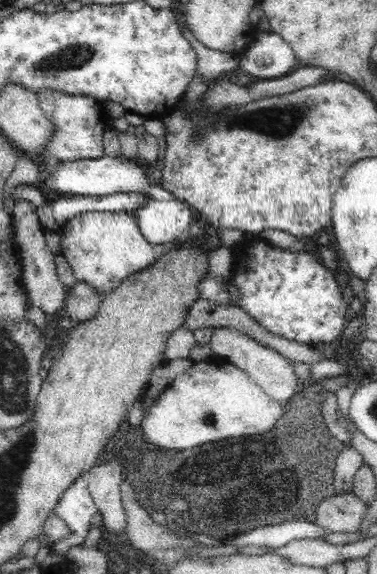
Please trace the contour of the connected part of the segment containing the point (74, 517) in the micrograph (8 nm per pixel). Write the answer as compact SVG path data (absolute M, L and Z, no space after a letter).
M86 476L78 477L69 488L66 489L62 499L58 501L54 513L68 524L72 535L64 541L54 544L55 551L68 551L73 545L80 545L89 530L89 523L97 512Z

